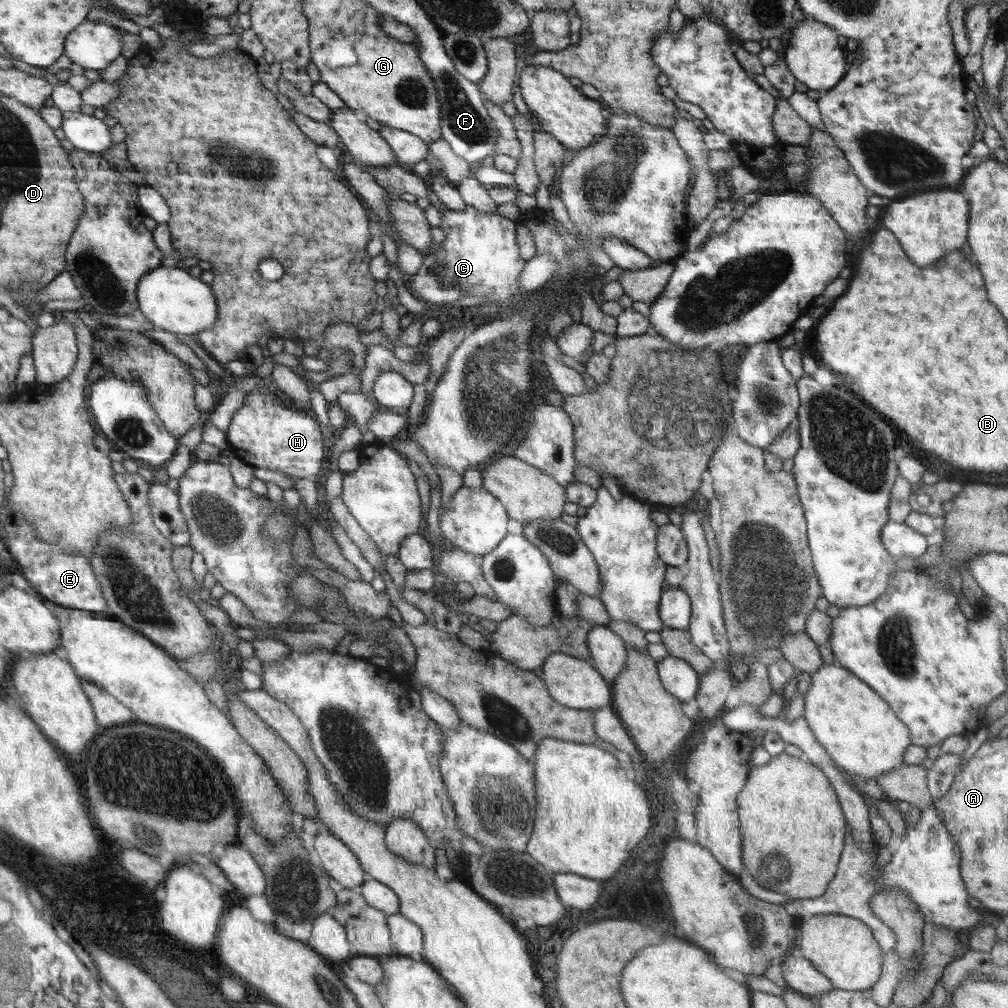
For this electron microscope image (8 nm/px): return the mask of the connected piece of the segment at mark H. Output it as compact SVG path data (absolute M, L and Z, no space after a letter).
M246 393L242 406L232 416L225 433L234 455L256 468L316 479L324 462L322 430L317 419L306 415L305 411L280 403L272 395Z

